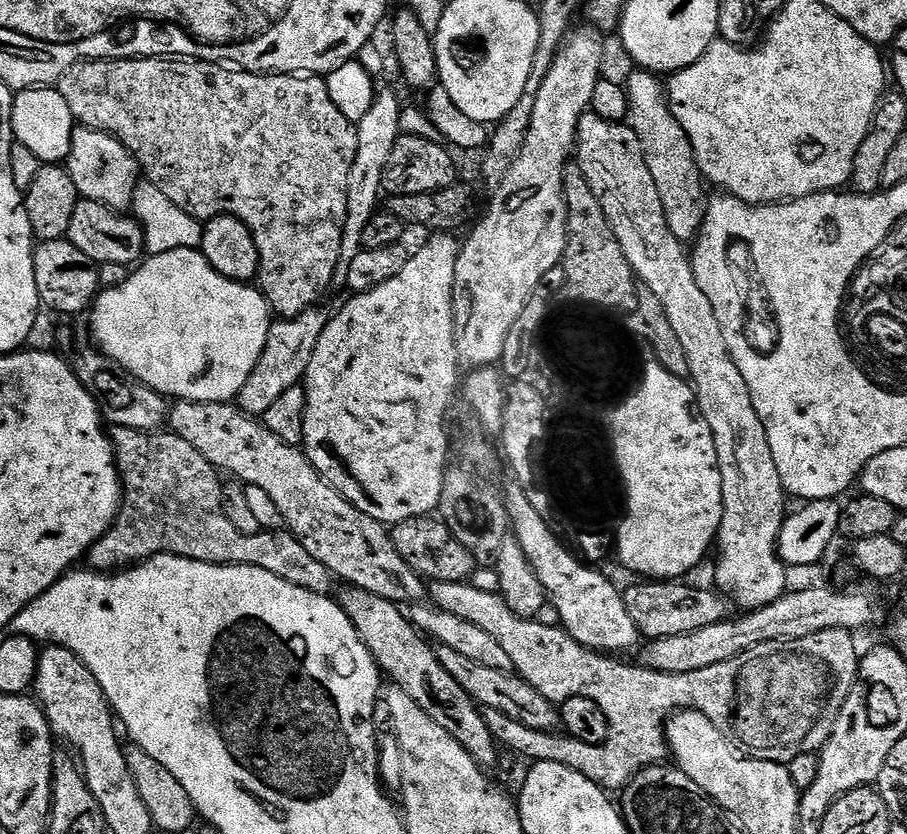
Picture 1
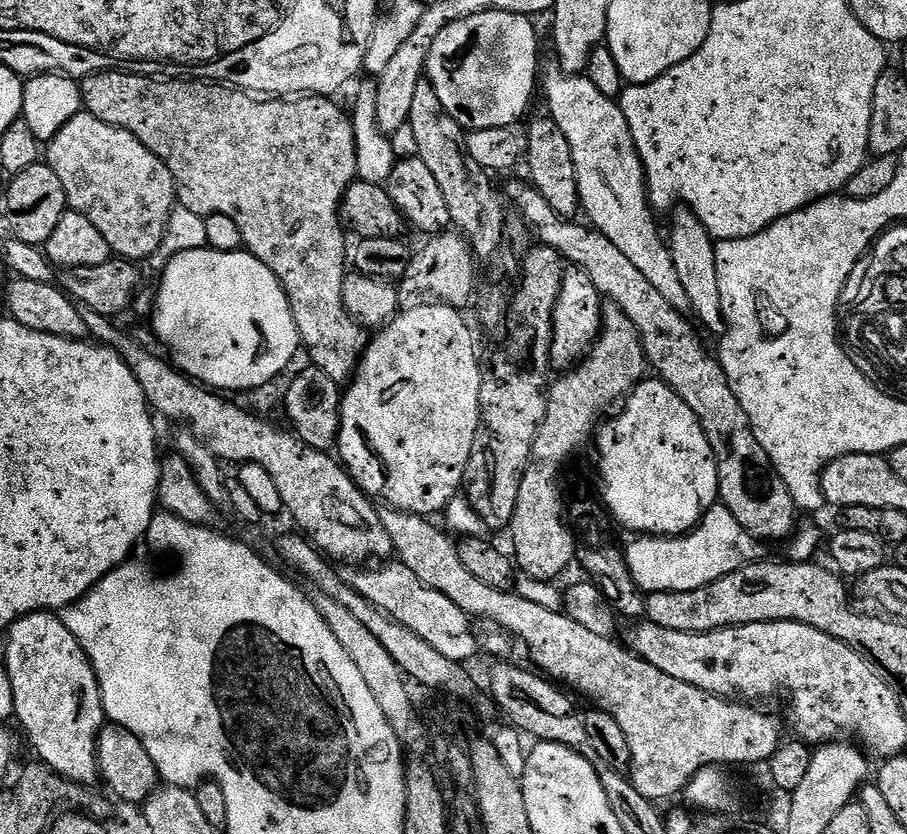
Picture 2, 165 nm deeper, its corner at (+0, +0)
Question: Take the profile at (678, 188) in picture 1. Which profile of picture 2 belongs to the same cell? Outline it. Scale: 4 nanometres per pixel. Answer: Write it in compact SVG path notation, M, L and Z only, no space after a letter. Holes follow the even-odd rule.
M680 206L671 213L672 229L667 229L666 240L669 252L672 253L674 270L678 270L678 279L690 298L691 311L696 312L695 319L705 324L715 334L724 331L722 314L722 293L718 290L718 262L716 261L717 241L702 226L702 222L686 206ZM677 211L677 212L676 212ZM676 212L676 213L675 213ZM673 215L673 216L672 216Z

